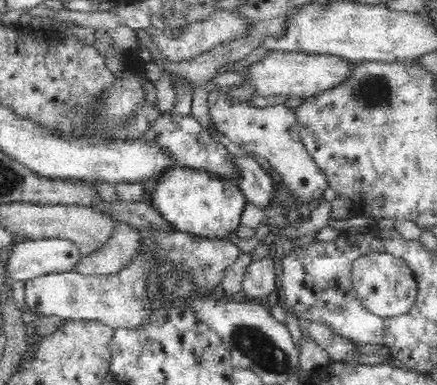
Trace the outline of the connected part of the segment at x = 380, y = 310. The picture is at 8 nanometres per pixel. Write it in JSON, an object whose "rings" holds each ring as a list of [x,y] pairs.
{"rings":[[[372,249],[370,255],[359,257],[352,268],[354,290],[367,311],[379,317],[395,317],[411,311],[418,293],[417,278],[402,258],[383,250]]]}

